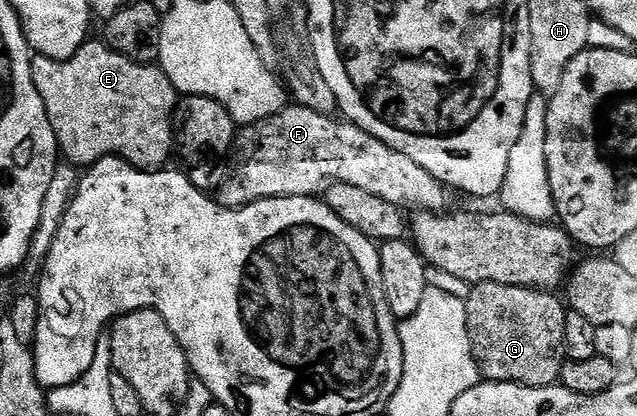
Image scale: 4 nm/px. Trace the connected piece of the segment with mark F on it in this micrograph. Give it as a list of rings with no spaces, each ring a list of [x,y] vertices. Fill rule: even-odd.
[[[287,105],[273,117],[246,124],[236,134],[233,174],[218,188],[217,202],[222,207],[247,207],[262,199],[284,199],[294,195],[314,196],[332,183],[344,183],[357,185],[357,189],[366,189],[368,193],[374,193],[401,209],[412,207],[412,212],[415,213],[443,213],[450,208],[447,206],[451,203],[452,192],[446,183],[433,177],[433,173],[421,169],[421,165],[417,165],[417,161],[412,161],[410,157],[405,157],[405,153],[397,153],[397,149],[393,149],[385,141],[373,137],[368,131],[362,131],[356,123],[338,123],[337,120],[335,115],[326,115],[308,107]]]

